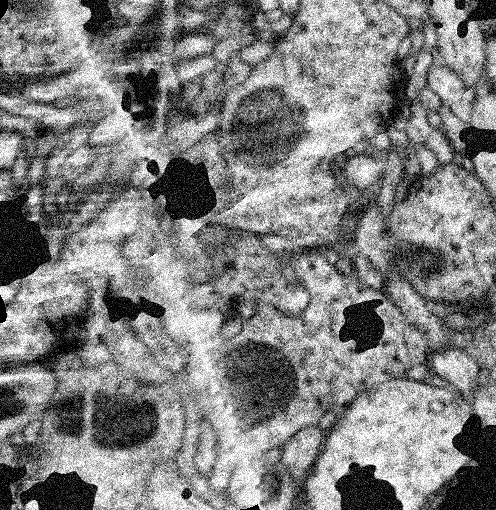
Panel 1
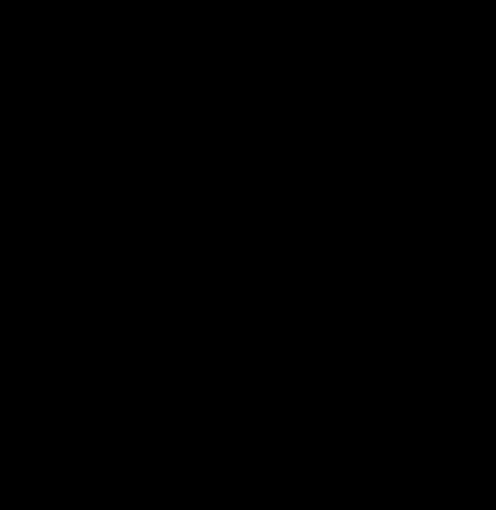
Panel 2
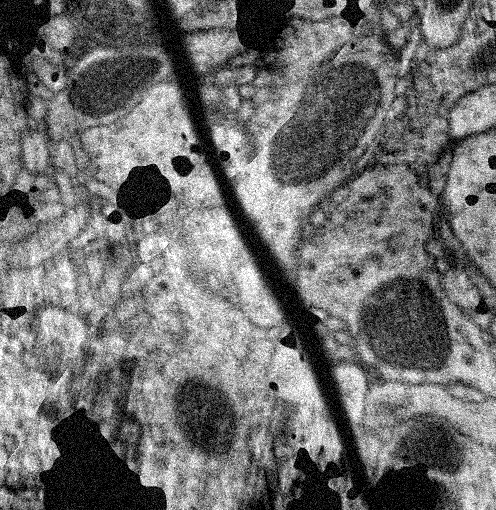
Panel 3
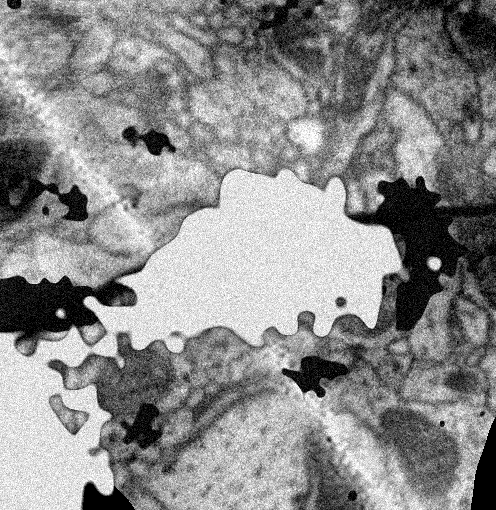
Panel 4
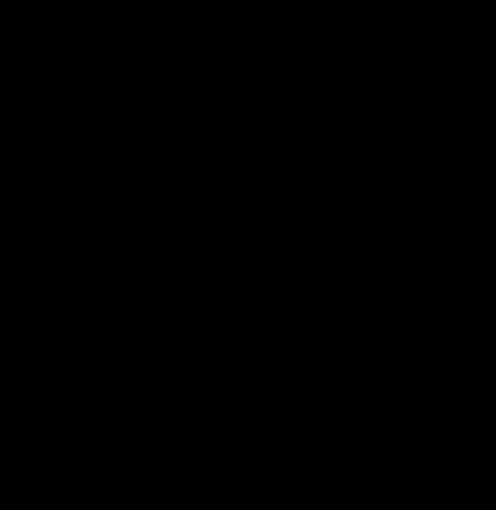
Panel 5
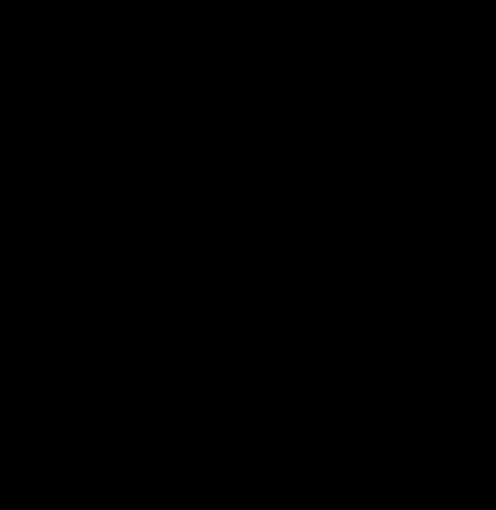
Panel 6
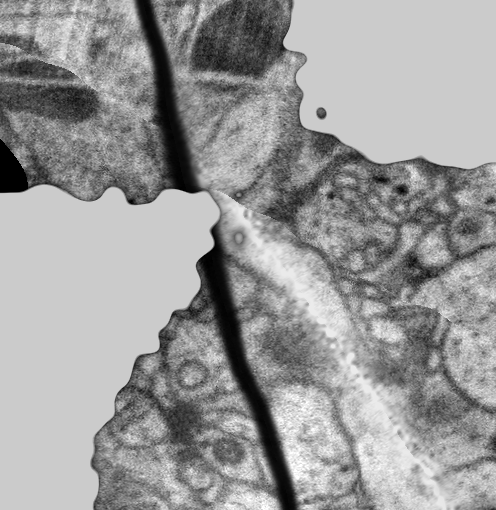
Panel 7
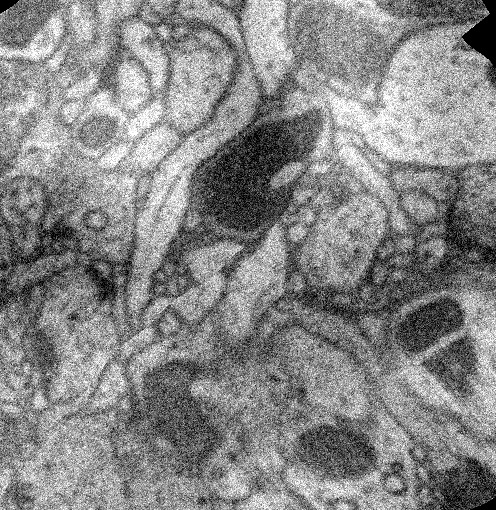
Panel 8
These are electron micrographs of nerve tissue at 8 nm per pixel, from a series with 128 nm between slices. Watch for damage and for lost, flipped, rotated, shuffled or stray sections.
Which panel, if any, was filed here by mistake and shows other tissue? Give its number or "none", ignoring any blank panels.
none

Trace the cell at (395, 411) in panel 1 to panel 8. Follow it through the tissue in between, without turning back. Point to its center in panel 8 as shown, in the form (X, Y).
(450, 108)

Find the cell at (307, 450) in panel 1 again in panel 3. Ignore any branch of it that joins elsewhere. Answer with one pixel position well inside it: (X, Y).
(462, 291)

